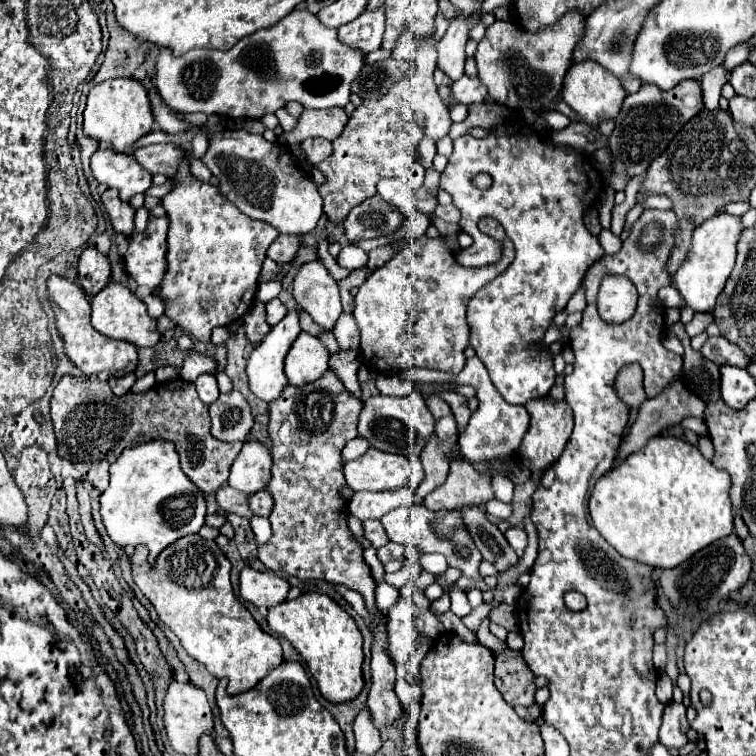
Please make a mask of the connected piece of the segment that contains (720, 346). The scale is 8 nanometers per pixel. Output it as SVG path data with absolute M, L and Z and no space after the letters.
M709 337L705 341L705 345L701 347L701 353L711 359L715 365L735 365L735 367L743 367L747 369L751 365L751 359L731 341L727 341L725 337Z

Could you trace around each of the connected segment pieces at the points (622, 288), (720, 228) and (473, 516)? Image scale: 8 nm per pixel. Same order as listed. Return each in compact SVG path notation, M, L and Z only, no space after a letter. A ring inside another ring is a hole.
M605 275L597 298L600 317L607 323L625 323L637 307L637 289L623 275Z
M717 213L705 223L701 223L691 237L691 251L679 271L673 275L673 285L683 295L687 307L693 311L713 311L717 295L723 291L725 281L729 279L735 263L735 249L743 231L741 217L729 213Z
M475 505L463 507L461 515L463 515L463 521L465 521L469 533L473 535L483 559L487 559L491 565L495 565L495 569L499 573L503 573L511 567L517 567L517 563L519 563L517 553L509 547L503 533L493 523L487 521L485 511L481 507L475 507Z

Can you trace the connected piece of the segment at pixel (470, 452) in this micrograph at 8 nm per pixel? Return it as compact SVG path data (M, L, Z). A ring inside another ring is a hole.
M473 357L467 359L465 369L459 374L443 373L432 369L408 369L400 374L404 381L414 381L419 383L454 383L456 385L471 385L477 389L477 399L479 399L479 409L471 413L471 419L467 427L459 435L459 447L461 453L465 455L467 461L499 461L505 463L507 459L511 461L513 457L519 455L521 439L525 431L529 429L529 413L523 405L509 405L501 393L495 389L495 385L489 379L489 373L481 359Z

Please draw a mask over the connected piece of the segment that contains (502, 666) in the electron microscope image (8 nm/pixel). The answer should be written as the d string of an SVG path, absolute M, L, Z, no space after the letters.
M507 647L503 653L495 653L495 687L511 707L535 703L535 673L521 651Z

